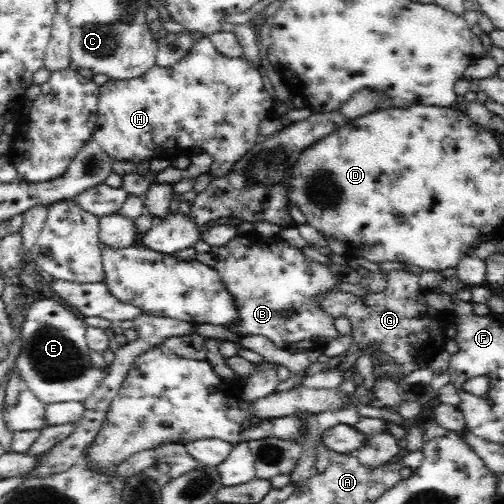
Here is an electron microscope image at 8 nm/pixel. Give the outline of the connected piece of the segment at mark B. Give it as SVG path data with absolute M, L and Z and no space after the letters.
M256 232L247 235L238 234L219 248L216 256L215 270L222 278L226 291L232 296L232 303L236 307L236 320L233 329L224 325L224 330L231 331L236 338L244 339L248 336L259 335L268 338L277 348L297 354L305 351L322 351L326 344L337 336L335 320L324 315L314 297L328 290L338 290L337 278L334 278L326 265L304 257L300 248L292 247L278 235L263 237Z

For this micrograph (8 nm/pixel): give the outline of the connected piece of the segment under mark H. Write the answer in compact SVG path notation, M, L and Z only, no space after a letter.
M208 37L195 40L188 52L170 68L154 64L148 72L130 80L110 80L100 87L97 102L97 117L93 137L98 145L117 160L131 160L137 164L139 158L168 158L176 156L191 146L202 147L212 158L212 173L222 178L232 172L236 162L246 156L261 141L260 122L274 111L274 102L264 90L262 76L254 66L242 57L226 58L216 52Z

